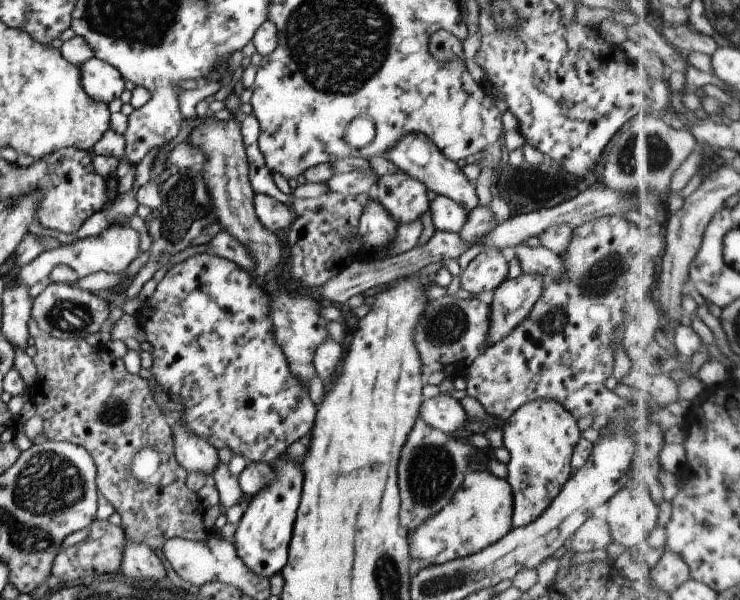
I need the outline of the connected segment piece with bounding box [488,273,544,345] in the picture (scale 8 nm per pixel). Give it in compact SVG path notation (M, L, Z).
M521 273L496 287L490 303L488 345L507 336L529 315L543 288L544 278L536 273Z

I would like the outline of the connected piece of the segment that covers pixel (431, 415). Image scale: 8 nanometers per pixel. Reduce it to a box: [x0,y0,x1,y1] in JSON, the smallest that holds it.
[418,393,467,435]

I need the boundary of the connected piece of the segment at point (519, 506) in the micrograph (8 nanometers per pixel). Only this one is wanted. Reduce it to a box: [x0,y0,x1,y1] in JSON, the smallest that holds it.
[501,399,581,527]

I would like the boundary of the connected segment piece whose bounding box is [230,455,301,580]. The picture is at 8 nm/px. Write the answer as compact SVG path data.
M283 455L267 464L272 468L272 479L247 500L247 508L230 540L246 569L268 580L274 574L281 573L286 564L291 526L301 492L301 468L297 461Z

